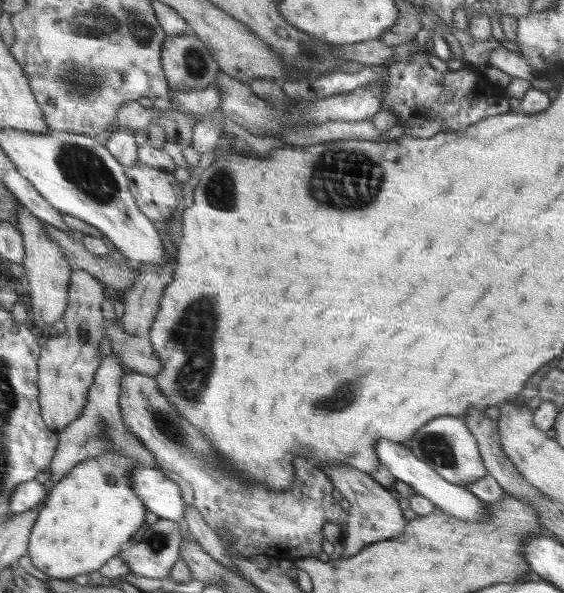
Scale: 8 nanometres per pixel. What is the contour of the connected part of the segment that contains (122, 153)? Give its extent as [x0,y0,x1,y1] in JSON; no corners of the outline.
[107,128,143,169]

